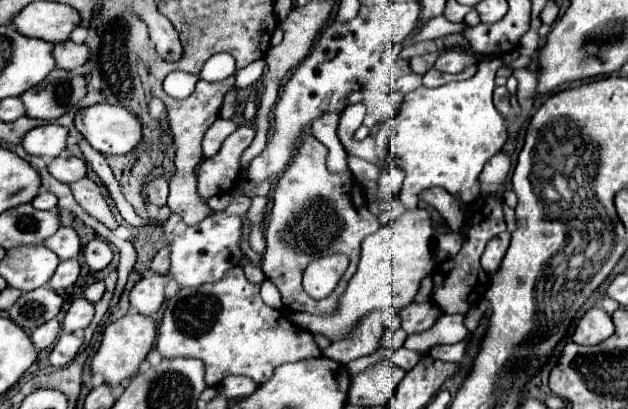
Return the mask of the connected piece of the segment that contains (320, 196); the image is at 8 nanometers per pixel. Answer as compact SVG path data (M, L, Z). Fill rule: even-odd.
M311 133L303 135L287 171L277 181L273 199L275 205L269 215L269 225L265 229L265 259L263 259L263 273L265 277L275 283L275 287L283 295L283 303L291 307L293 311L305 311L313 315L325 315L327 307L337 307L339 299L349 283L349 279L357 271L357 263L361 257L361 241L375 233L381 223L373 213L367 209L357 209L353 201L355 187L359 187L357 179L351 171L347 173L331 173L325 165L327 159L327 147L319 143ZM329 253L343 253L349 257L349 267L345 271L345 277L339 281L335 291L315 301L309 295L305 295L301 287L301 273L305 267L323 255Z

